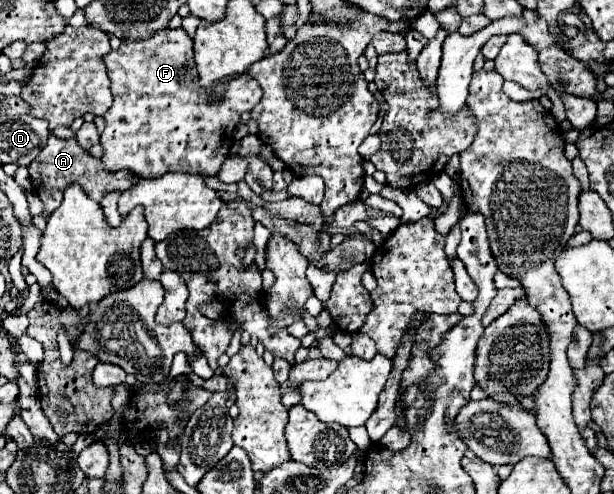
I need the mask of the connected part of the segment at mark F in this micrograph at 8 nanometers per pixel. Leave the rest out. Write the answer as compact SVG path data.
M181 26L163 28L147 40L121 42L121 46L117 50L111 50L103 60L111 78L113 94L113 106L105 114L107 126L101 134L101 160L105 168L113 172L125 168L139 178L157 178L167 172L215 176L229 154L229 148L233 144L233 130L239 124L245 104L241 102L243 94L239 94L239 108L227 108L227 104L233 106L233 102L221 102L219 106L207 104L207 92L203 92L203 88L199 86L197 68L193 62L191 36Z

